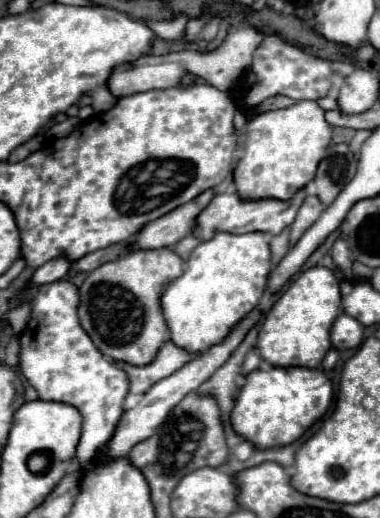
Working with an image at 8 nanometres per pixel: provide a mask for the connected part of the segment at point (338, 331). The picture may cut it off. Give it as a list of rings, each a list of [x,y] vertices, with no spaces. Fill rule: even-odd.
[[[345,313],[337,317],[331,329],[331,345],[337,351],[343,351],[343,349],[359,347],[361,341],[363,341],[363,325]]]

